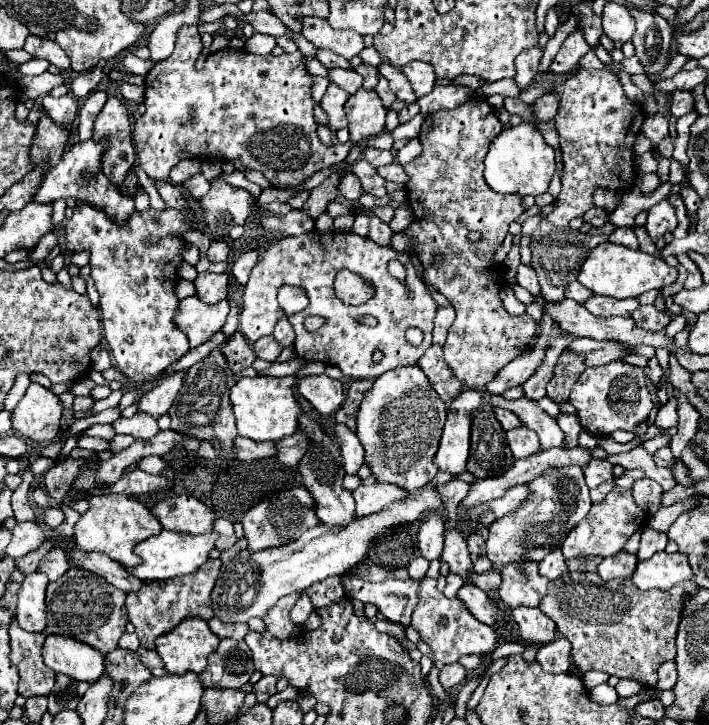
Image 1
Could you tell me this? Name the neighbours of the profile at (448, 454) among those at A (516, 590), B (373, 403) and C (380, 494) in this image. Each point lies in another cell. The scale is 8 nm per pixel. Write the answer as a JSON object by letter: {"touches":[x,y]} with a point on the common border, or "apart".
{"A":"apart","B":{"touches":[439,439]},"C":"apart"}

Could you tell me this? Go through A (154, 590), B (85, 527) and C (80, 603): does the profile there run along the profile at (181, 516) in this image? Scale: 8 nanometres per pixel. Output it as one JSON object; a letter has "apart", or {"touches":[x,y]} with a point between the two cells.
{"A":"apart","B":{"touches":[156,517]},"C":"apart"}

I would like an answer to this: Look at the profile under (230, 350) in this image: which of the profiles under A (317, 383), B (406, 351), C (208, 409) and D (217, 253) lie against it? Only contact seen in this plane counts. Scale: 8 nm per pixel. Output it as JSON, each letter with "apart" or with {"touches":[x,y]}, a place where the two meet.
{"A":"apart","B":{"touches":[244,336]},"C":{"touches":[225,358]},"D":"apart"}

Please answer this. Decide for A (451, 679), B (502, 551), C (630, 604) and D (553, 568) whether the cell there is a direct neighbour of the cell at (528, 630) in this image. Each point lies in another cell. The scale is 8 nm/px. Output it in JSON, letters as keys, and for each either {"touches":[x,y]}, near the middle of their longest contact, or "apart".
{"A":"apart","B":"apart","C":{"touches":[550,619]},"D":"apart"}

